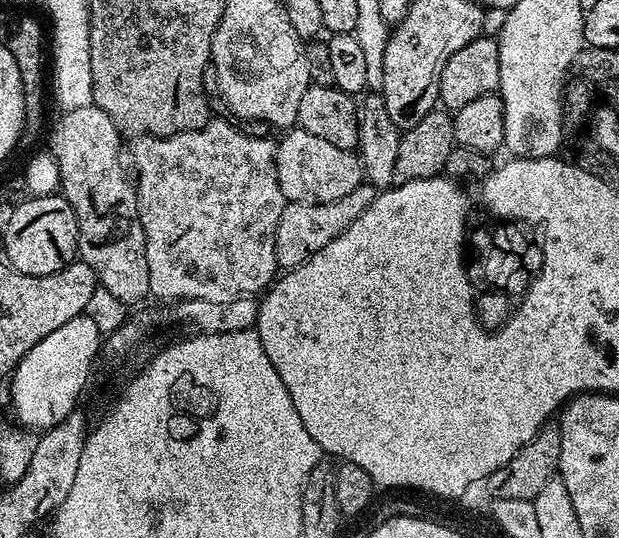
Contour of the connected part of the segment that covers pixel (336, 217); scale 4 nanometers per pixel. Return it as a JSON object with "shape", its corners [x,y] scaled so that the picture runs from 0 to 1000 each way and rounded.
{"shape":[[[585,338],[559,368],[546,368],[546,375],[525,379],[475,379],[460,377],[456,405],[449,405],[449,428],[443,435],[446,459],[446,489],[454,500],[478,498],[501,481],[501,472],[520,465],[527,450],[546,442],[607,370],[609,351],[601,351],[595,338]]]}

